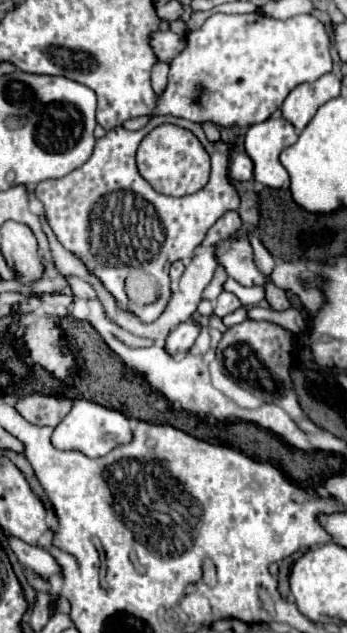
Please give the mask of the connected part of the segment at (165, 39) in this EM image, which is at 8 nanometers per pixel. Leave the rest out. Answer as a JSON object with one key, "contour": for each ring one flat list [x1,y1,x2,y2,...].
{"contour":[[157,30,157,32,151,32,149,34,149,44,155,52,155,56,161,60,161,62,171,62,181,50,183,50,183,44,185,40,177,34,173,34,171,30]]}

